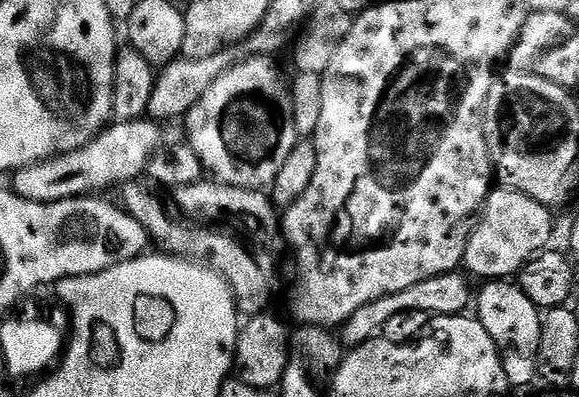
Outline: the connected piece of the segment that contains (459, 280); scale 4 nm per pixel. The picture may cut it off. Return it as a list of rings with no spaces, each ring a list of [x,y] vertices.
[[[460,271],[439,274],[435,278],[427,278],[415,282],[415,286],[407,286],[407,290],[399,290],[399,294],[387,294],[375,302],[367,302],[367,306],[359,306],[351,318],[339,329],[339,339],[346,349],[358,348],[378,335],[380,328],[385,328],[396,316],[404,312],[429,312],[433,316],[459,316],[468,313],[474,299],[474,289],[469,289],[470,281]]]

